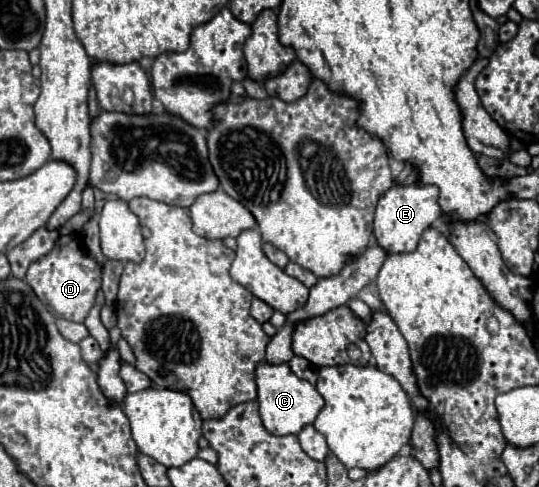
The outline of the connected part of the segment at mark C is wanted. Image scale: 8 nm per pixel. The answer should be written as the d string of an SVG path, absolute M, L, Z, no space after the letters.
M269 362L257 364L255 382L257 382L257 400L263 426L275 436L299 434L303 426L315 422L317 414L325 404L315 386L311 386L307 380L297 378L291 372L289 364L269 364Z

